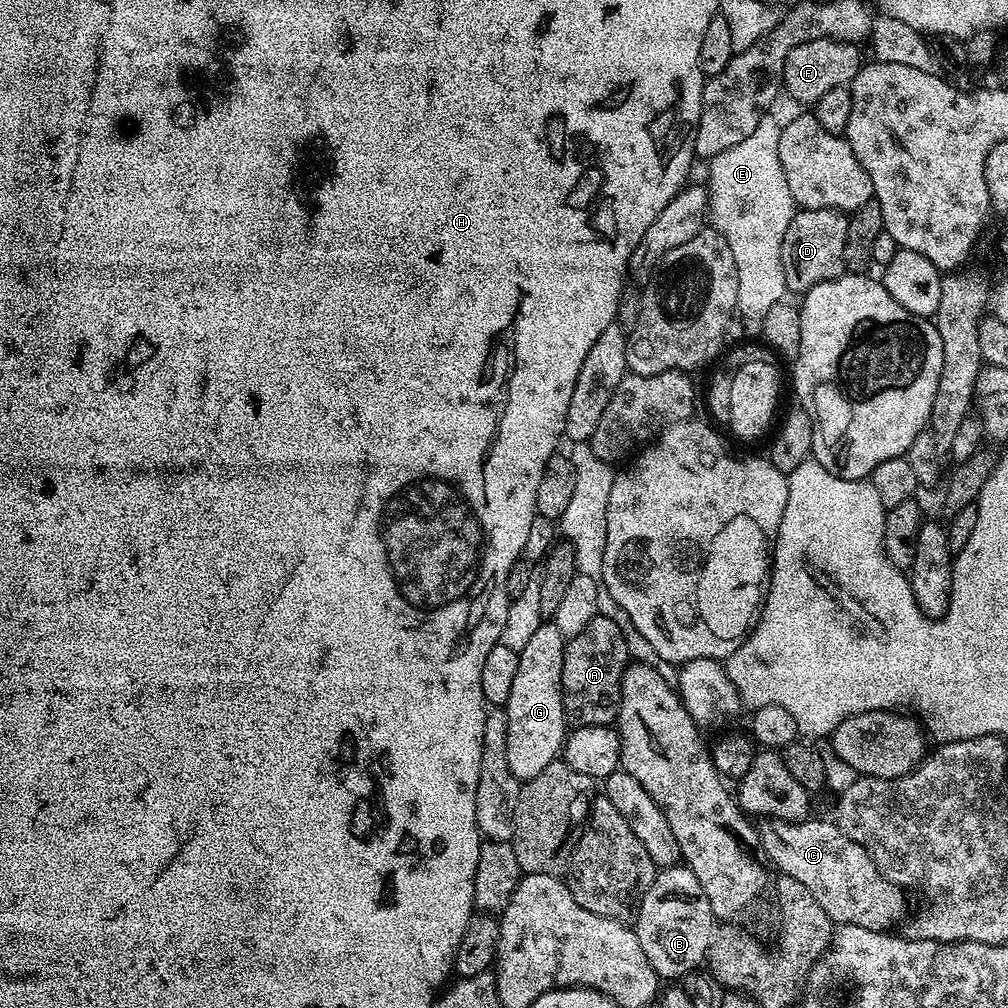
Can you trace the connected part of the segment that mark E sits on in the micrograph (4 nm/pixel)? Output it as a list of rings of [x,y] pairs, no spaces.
[[[765,114],[754,126],[754,134],[750,138],[742,138],[738,146],[730,146],[726,150],[711,157],[708,168],[708,206],[710,220],[715,231],[726,238],[730,246],[730,254],[734,254],[734,262],[738,270],[738,298],[736,306],[739,315],[759,318],[774,306],[774,302],[785,299],[784,275],[782,274],[782,238],[786,234],[786,226],[790,226],[794,215],[794,201],[790,194],[790,186],[786,186],[786,174],[782,170],[782,162],[778,162],[778,138],[781,121],[776,121],[772,114]]]

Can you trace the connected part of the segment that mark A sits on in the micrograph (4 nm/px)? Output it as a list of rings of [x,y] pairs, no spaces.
[[[597,614],[582,629],[582,634],[570,637],[564,645],[560,679],[560,689],[564,695],[565,721],[578,728],[615,725],[616,716],[620,712],[620,683],[624,677],[624,669],[629,663],[626,638],[622,630],[618,630],[611,615]]]

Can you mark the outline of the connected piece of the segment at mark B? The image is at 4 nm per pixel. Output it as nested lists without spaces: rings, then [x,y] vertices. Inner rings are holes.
[[[673,866],[657,871],[655,882],[643,896],[634,918],[639,946],[657,977],[668,980],[666,982],[681,979],[705,961],[715,926],[716,917],[709,898],[687,866]]]

